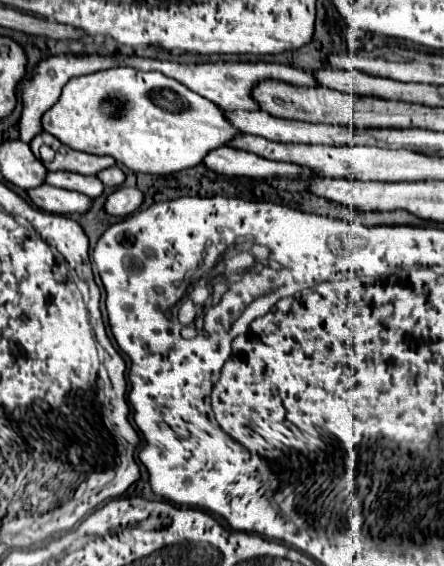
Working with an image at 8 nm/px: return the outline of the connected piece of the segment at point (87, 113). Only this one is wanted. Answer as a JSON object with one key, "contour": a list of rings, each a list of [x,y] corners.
{"contour":[[[132,67],[72,77],[60,99],[42,115],[42,131],[72,149],[110,155],[132,171],[156,175],[196,167],[208,151],[226,145],[238,133],[212,101],[158,71],[144,73]]]}

